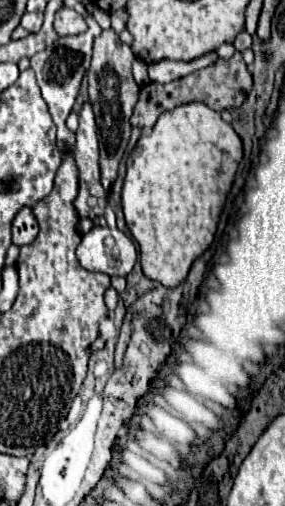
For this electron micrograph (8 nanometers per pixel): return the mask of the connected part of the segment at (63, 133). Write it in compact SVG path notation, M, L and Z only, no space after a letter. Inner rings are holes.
M89 16L87 18L87 32L83 34L77 34L77 36L63 36L63 38L57 38L57 42L51 46L51 48L45 48L43 52L37 52L33 58L31 58L31 70L37 74L37 84L41 88L41 94L49 113L52 116L53 122L56 126L56 142L57 147L62 153L65 153L67 148L71 148L75 144L75 133L70 131L66 126L66 120L71 110L73 110L73 104L75 104L75 98L79 94L79 86L81 86L81 80L83 76L87 74L87 68L91 64L91 52L93 52L93 40L95 36L99 36L101 28L99 24Z

